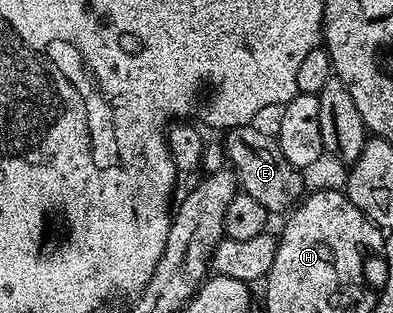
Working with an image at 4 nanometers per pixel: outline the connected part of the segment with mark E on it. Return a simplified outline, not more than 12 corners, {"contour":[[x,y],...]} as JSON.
{"contour":[[249,124],[222,141],[239,189],[269,215],[304,197],[305,175]]}

